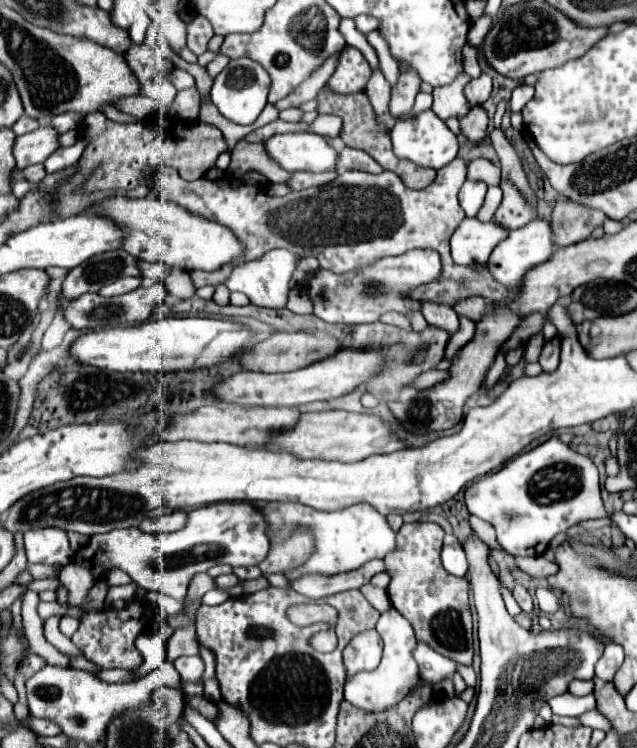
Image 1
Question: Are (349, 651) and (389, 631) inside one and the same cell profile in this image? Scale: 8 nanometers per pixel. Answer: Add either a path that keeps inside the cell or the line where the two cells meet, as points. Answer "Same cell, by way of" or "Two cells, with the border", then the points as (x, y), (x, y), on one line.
Two cells, with the border (346, 680), (363, 671), (375, 670), (380, 665), (383, 654), (383, 640), (375, 629)

